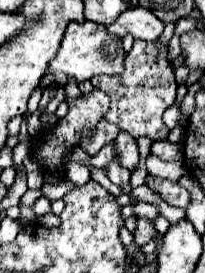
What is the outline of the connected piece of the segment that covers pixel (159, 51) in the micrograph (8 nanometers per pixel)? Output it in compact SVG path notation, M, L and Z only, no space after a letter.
M135 40L133 48L125 58L125 72L121 76L93 76L91 84L103 90L111 98L111 108L105 114L107 122L113 122L121 132L133 138L147 136L151 140L165 140L169 128L163 124L163 112L175 102L177 82L173 66L167 58L167 44Z

